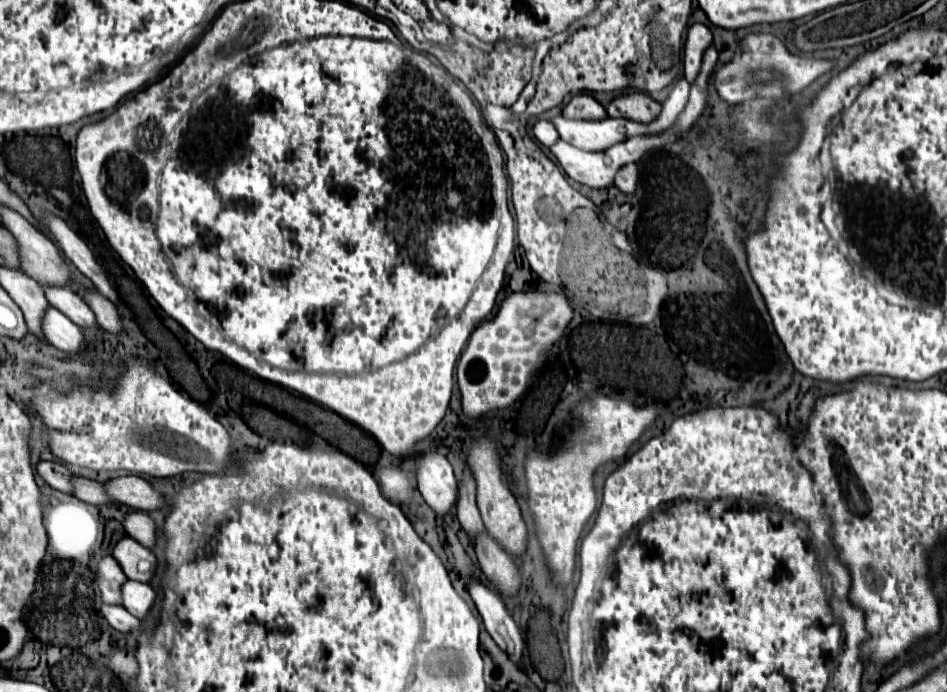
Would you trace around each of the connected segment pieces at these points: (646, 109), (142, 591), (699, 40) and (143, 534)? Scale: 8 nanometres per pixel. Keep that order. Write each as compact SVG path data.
M628 94L614 98L606 108L610 118L628 118L640 124L652 122L660 114L662 106L646 94Z
M128 580L122 586L122 598L124 598L124 608L130 614L134 614L140 620L146 620L148 614L150 614L150 608L154 606L156 592L152 590L150 584Z
M692 24L688 28L684 44L684 74L688 84L694 84L702 66L702 56L710 44L712 44L712 32L704 24Z
M132 512L132 514L128 514L126 520L124 520L124 528L126 528L128 536L138 540L146 548L152 548L156 544L156 538L158 538L156 524L154 524L154 520L146 512Z

